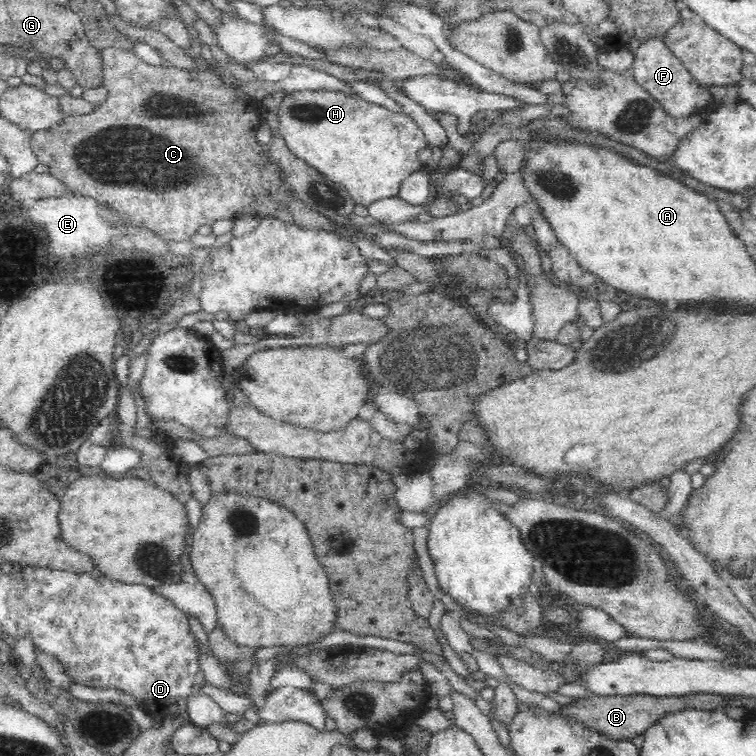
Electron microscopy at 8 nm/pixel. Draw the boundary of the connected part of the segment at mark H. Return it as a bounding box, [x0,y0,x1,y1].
[277,90,429,207]

